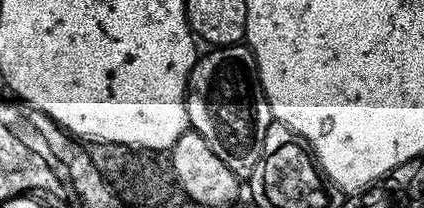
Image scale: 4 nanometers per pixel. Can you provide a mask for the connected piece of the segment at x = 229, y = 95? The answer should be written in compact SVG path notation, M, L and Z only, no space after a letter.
M245 43L228 44L215 47L210 53L199 55L190 71L190 81L186 84L186 109L190 128L198 132L212 146L212 151L224 161L224 166L240 178L249 178L260 162L264 150L264 134L272 123L270 107L262 84L258 80L258 67L254 52Z

